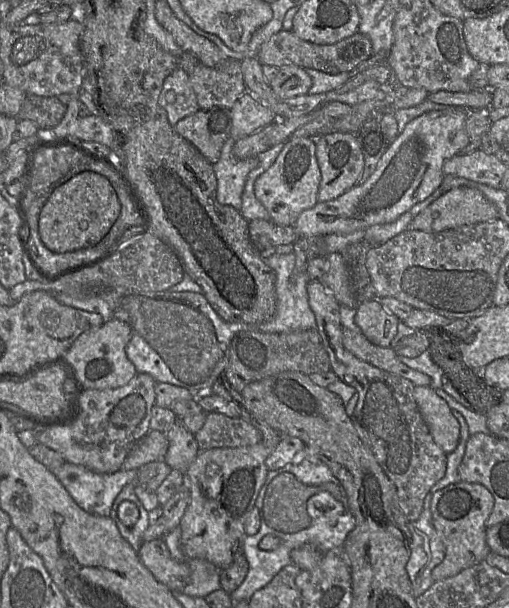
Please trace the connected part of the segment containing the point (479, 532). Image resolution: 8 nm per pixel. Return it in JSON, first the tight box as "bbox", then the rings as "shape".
{"bbox":[430,481,493,581],"shape":[[[459,481],[433,493],[430,505],[432,524],[445,546],[444,559],[432,569],[433,581],[453,577],[486,559],[490,552],[486,544],[486,521],[493,506],[492,494],[480,483]]]}

